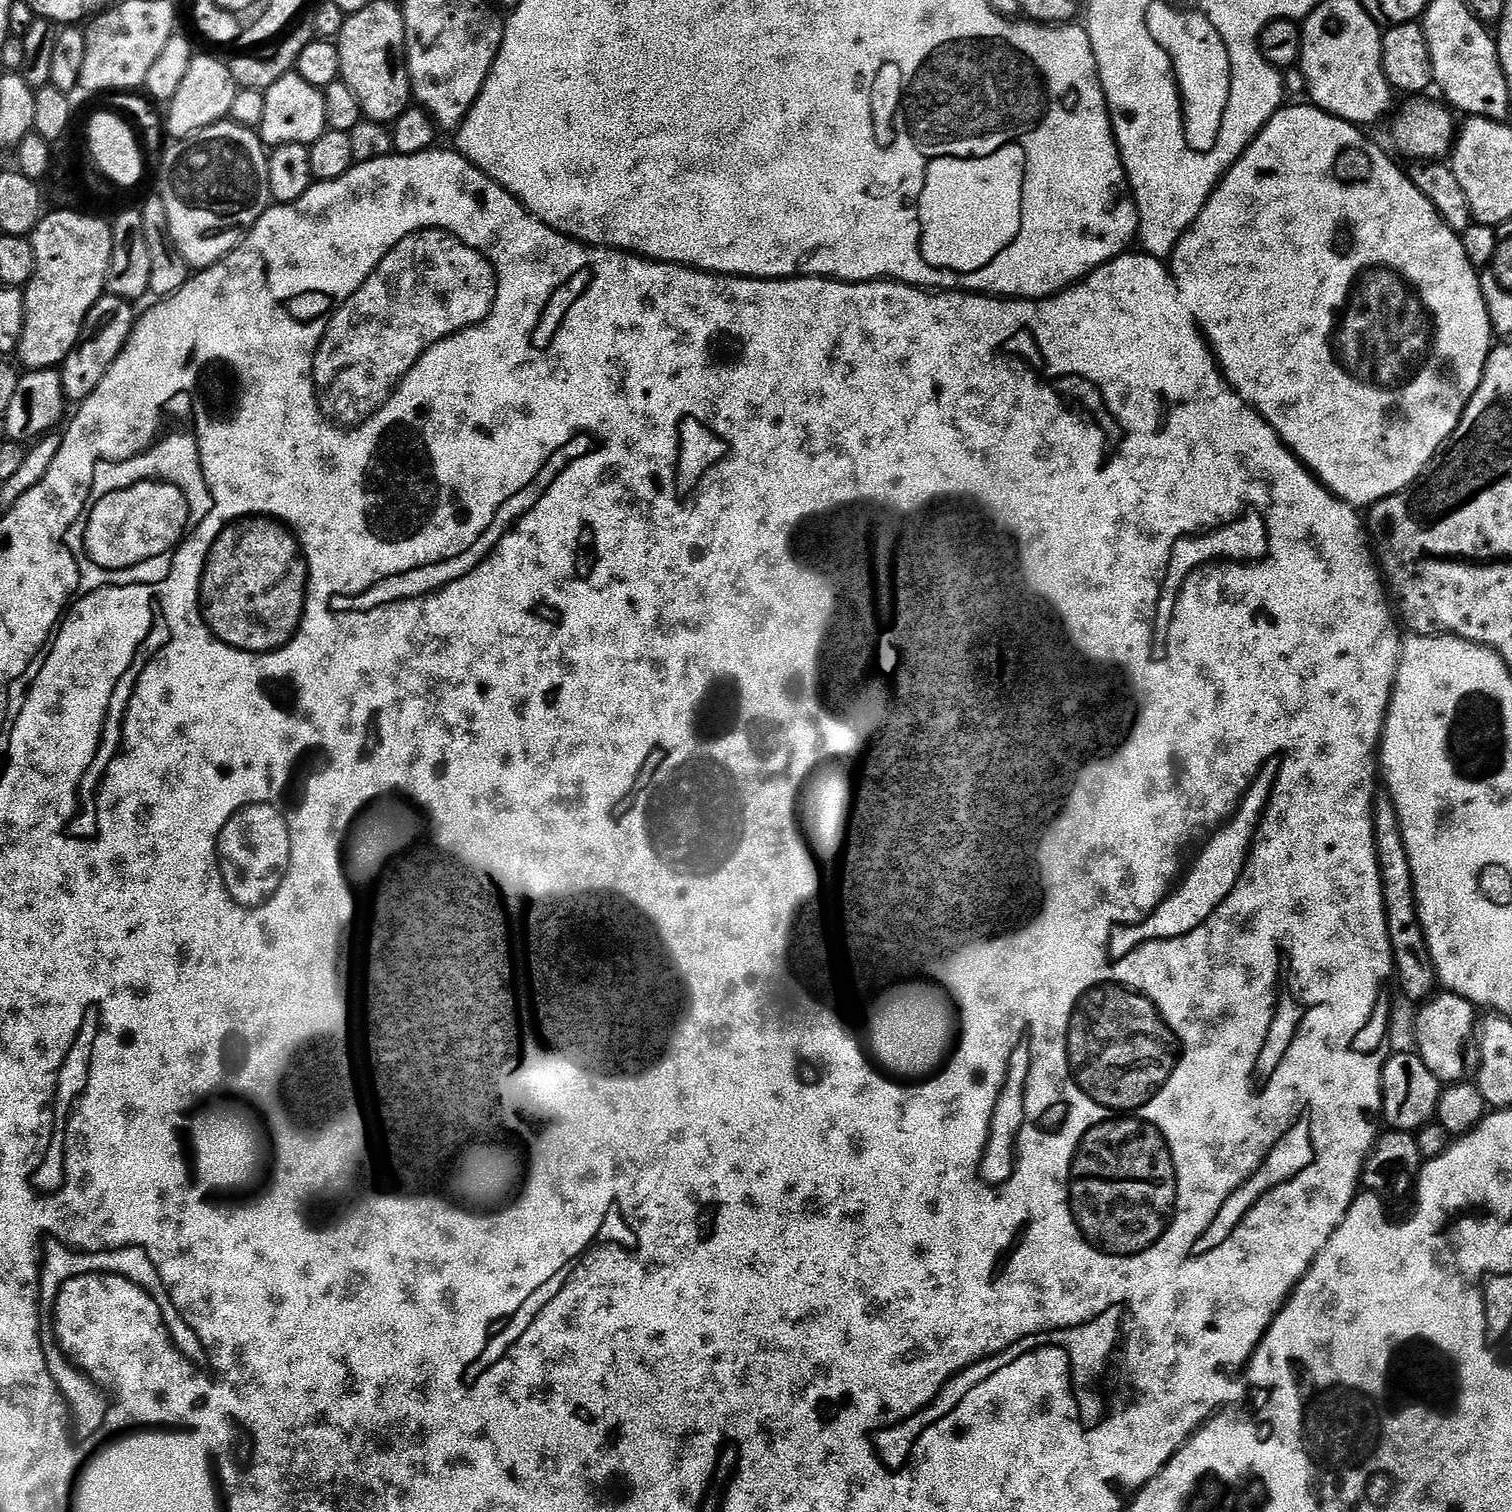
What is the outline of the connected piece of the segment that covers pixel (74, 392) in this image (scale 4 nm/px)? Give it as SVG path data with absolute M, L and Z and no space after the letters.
M105 295L93 306L84 320L84 331L80 333L80 343L75 352L64 360L60 377L64 383L64 395L69 401L82 402L102 382L102 378L110 370L110 366L120 356L126 346L132 328L136 325L138 312L135 312L129 301L118 296Z

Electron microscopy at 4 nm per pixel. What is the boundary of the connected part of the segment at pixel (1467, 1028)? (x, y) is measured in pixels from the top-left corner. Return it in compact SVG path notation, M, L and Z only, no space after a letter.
M1445 991L1443 995L1431 999L1424 1006L1426 1008L1421 1010L1420 1017L1416 1020L1416 1044L1420 1047L1417 1048L1418 1054L1424 1059L1425 1066L1441 1082L1460 1082L1465 1079L1464 1071L1468 1068L1468 1060L1476 1062L1481 1059L1477 1009L1455 992Z

